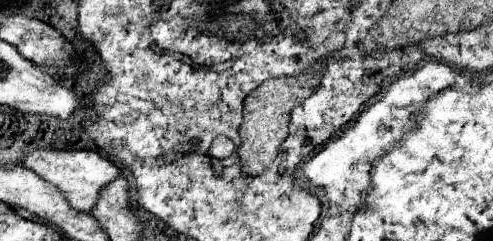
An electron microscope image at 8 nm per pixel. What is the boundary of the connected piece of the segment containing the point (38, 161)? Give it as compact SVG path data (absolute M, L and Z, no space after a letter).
M36 150L30 156L26 156L24 166L34 170L40 178L44 178L46 182L58 186L72 208L76 210L84 210L90 212L96 204L96 196L100 194L100 188L116 178L122 176L122 172L106 158L102 158L98 152L94 150L78 150L78 152L60 152L60 150Z

